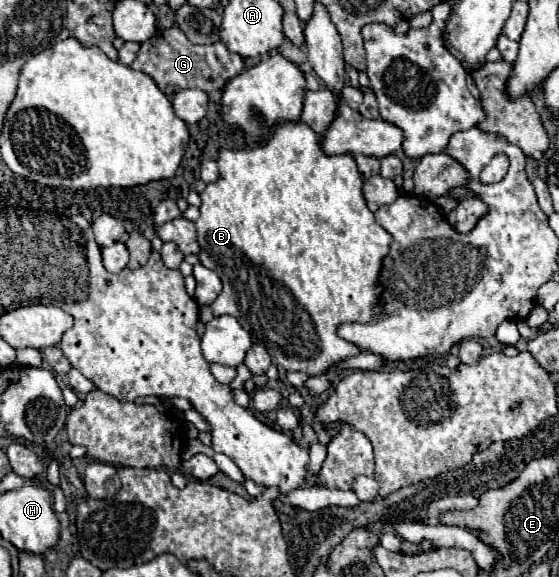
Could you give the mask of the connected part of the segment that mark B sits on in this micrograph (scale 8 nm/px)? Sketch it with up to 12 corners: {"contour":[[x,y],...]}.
{"contour":[[305,123],[221,149],[201,265],[285,371],[361,353],[391,235]]}

